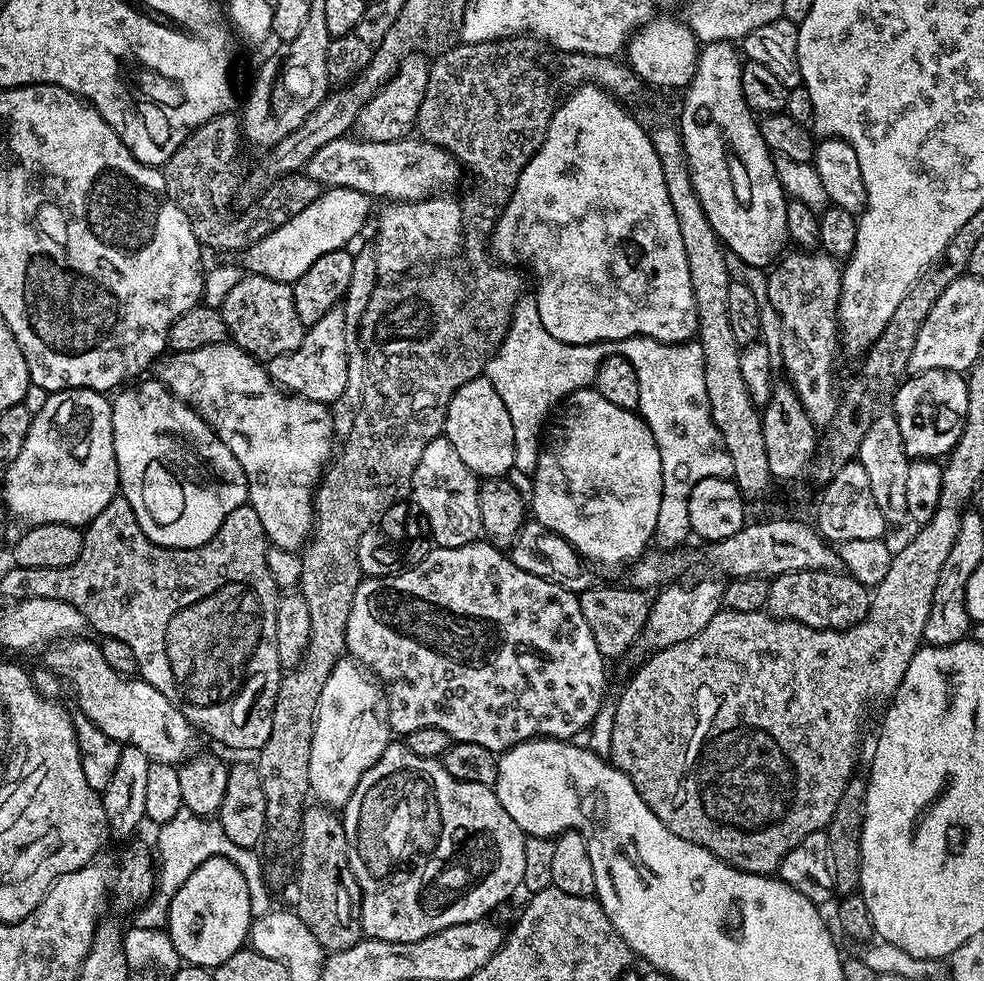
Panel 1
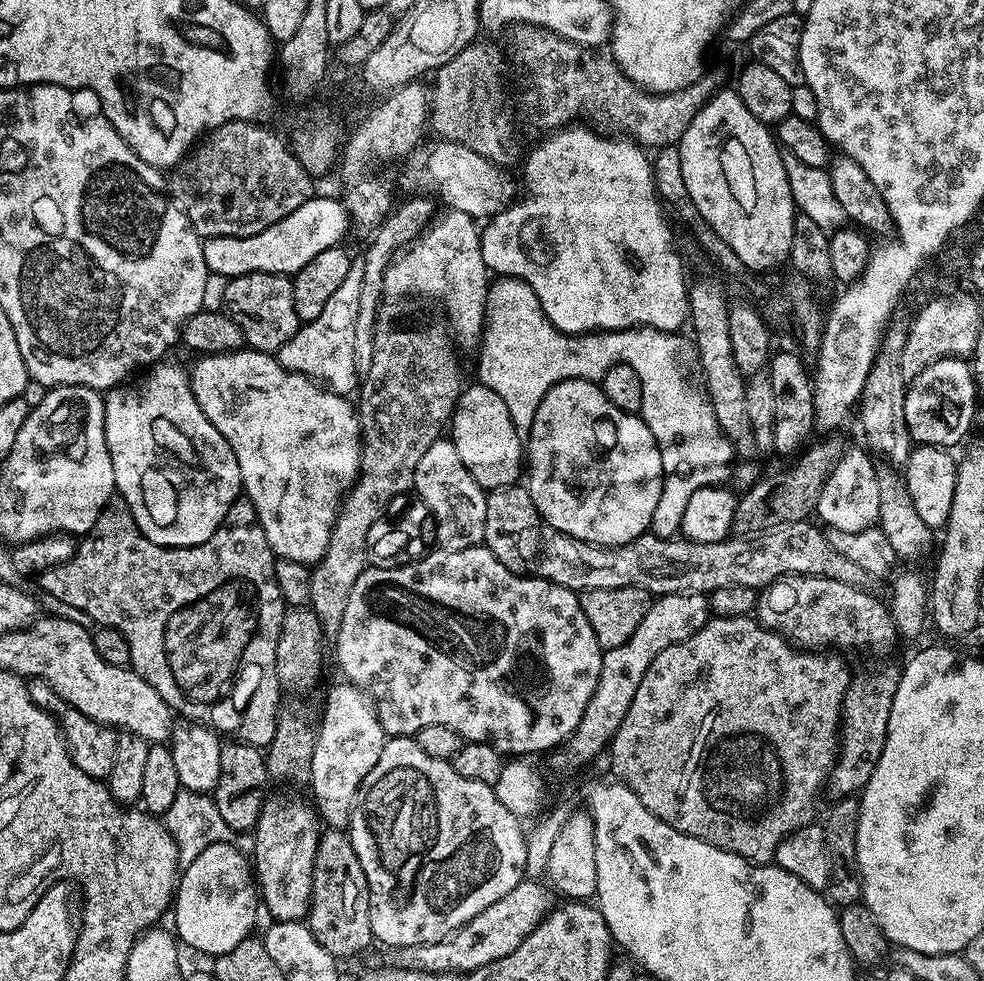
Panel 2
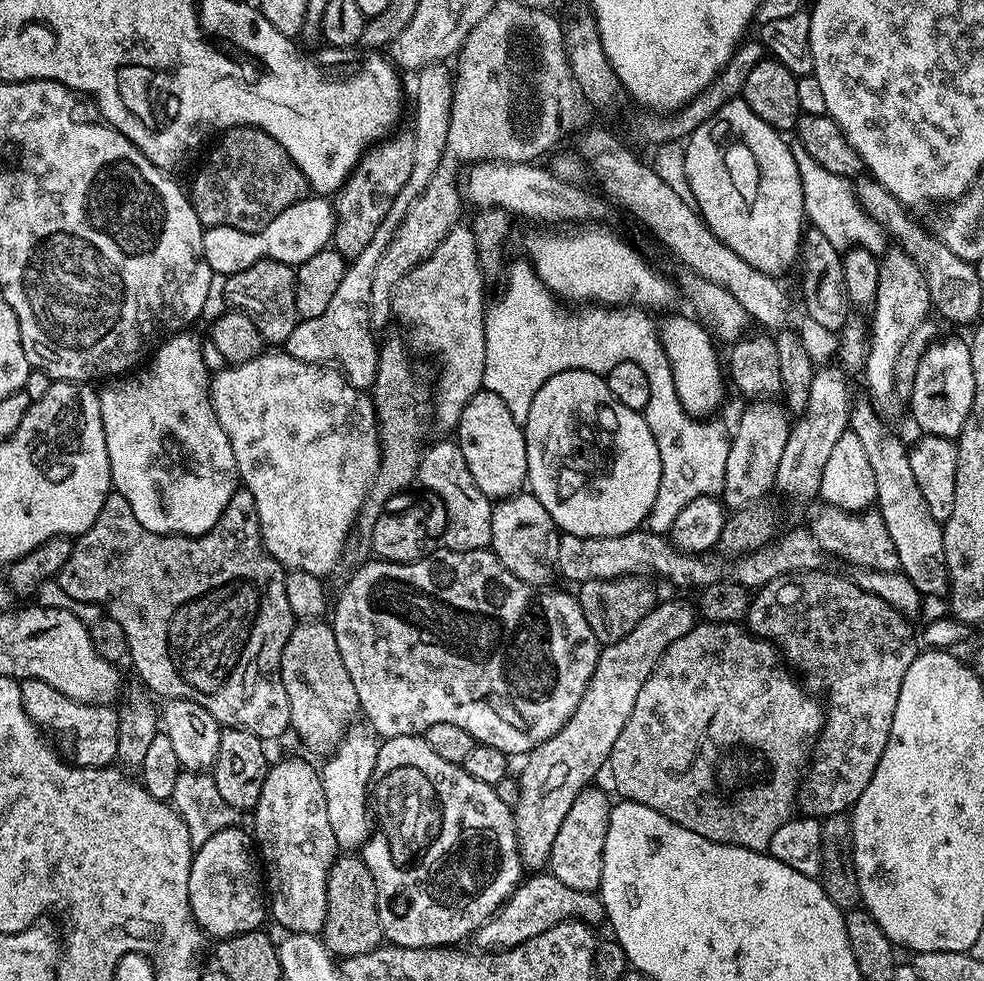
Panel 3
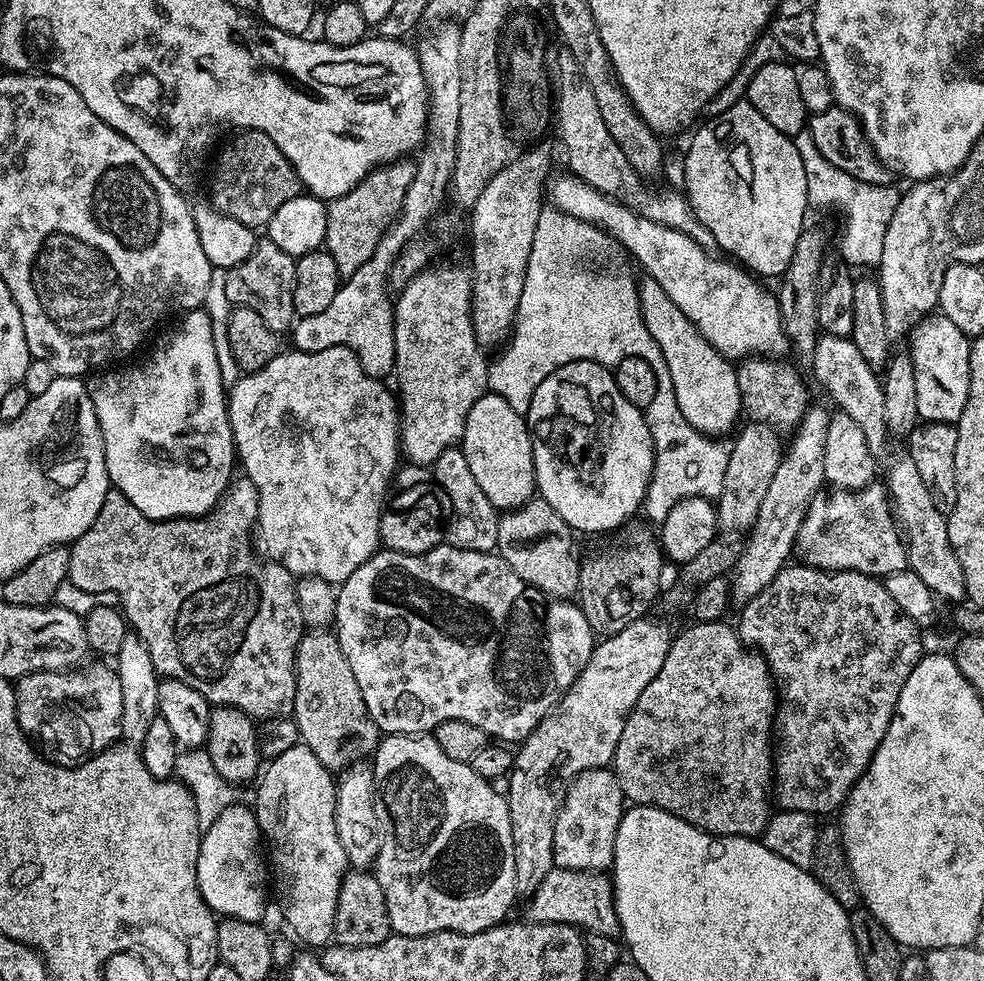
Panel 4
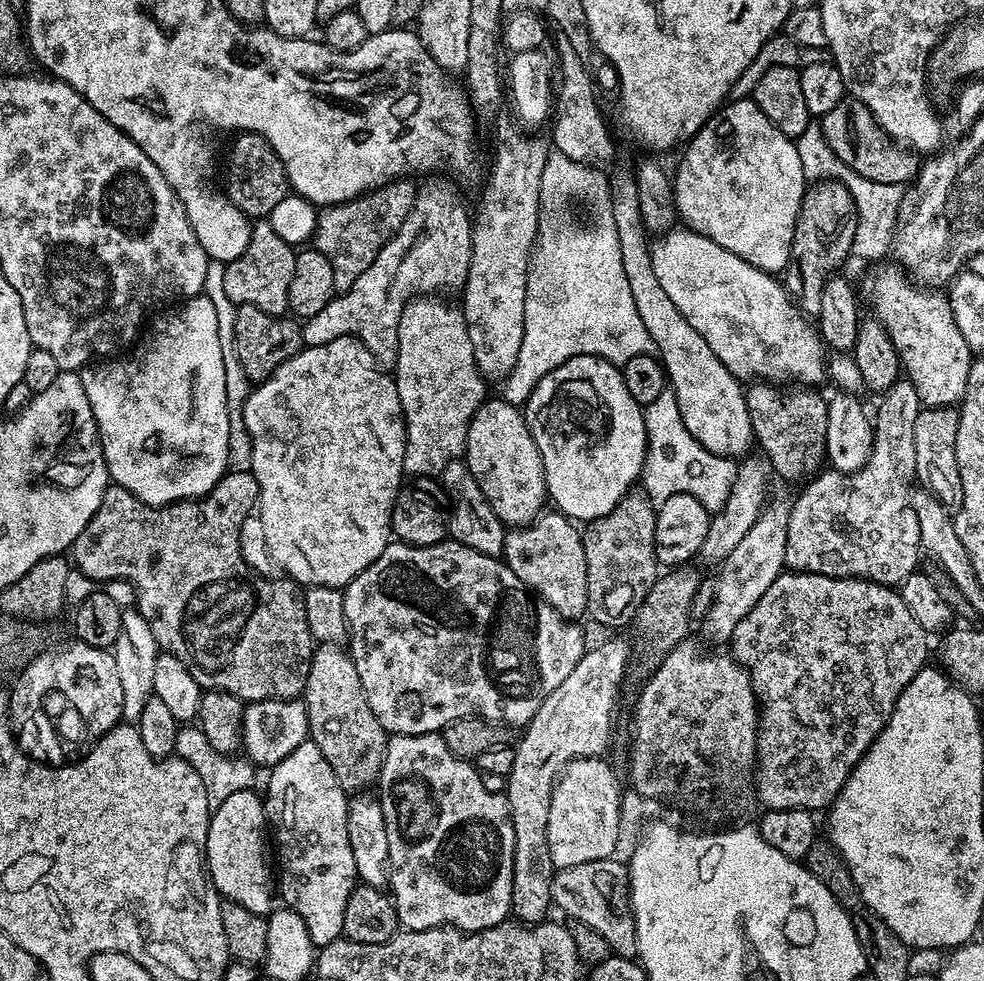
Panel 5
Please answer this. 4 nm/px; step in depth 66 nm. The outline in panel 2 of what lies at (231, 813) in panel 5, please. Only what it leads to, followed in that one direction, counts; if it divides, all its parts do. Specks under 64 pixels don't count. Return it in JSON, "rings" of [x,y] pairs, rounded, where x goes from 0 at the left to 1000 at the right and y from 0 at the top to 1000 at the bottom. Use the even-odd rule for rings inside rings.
{"rings":[[[239,859],[217,860],[210,862],[197,879],[186,886],[179,903],[177,930],[179,926],[178,953],[182,961],[199,970],[208,970],[212,977],[218,977],[238,968],[242,960],[253,957],[259,947],[259,928],[262,920],[262,909],[258,904],[258,885],[239,864]]]}

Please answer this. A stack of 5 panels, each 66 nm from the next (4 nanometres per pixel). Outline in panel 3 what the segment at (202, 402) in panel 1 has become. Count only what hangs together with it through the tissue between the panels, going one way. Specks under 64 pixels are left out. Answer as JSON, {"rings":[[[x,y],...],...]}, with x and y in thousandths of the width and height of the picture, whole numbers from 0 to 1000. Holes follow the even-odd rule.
{"rings":[[[272,357],[259,363],[254,369],[229,373],[218,380],[213,387],[213,407],[215,417],[230,438],[230,446],[238,459],[238,471],[242,489],[247,496],[258,504],[258,516],[262,516],[264,546],[268,549],[268,560],[290,580],[305,580],[324,589],[332,589],[346,575],[350,567],[350,558],[354,555],[354,545],[359,545],[366,527],[366,517],[374,507],[376,495],[384,483],[386,474],[386,437],[382,430],[382,415],[378,413],[377,403],[371,397],[361,396],[350,386],[345,374],[331,371],[312,371],[293,362],[289,357]]]}

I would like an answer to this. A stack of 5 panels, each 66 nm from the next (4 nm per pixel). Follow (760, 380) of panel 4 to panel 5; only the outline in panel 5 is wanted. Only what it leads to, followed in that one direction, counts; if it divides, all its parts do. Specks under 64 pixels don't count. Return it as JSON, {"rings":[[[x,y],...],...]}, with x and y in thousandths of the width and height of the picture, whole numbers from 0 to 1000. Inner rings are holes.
{"rings":[[[764,389],[759,392],[756,401],[758,418],[762,418],[762,434],[767,452],[770,457],[772,453],[771,460],[780,470],[784,480],[788,484],[790,481],[797,489],[811,489],[815,485],[824,486],[834,476],[832,473],[838,472],[837,443],[841,425],[841,408],[833,405],[829,400],[832,399],[822,398],[817,393],[790,393],[784,389]]]}

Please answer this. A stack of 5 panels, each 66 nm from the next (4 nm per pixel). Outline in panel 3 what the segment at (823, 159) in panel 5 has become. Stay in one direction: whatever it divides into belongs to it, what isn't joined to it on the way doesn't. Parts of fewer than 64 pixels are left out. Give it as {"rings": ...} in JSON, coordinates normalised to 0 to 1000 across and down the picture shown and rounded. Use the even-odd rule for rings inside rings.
{"rings":[[[808,146],[805,152],[815,187],[817,219],[822,229],[834,234],[848,253],[855,257],[873,252],[891,261],[897,260],[902,248],[899,233],[876,214],[870,204],[867,189],[859,180],[832,168],[814,147]]]}

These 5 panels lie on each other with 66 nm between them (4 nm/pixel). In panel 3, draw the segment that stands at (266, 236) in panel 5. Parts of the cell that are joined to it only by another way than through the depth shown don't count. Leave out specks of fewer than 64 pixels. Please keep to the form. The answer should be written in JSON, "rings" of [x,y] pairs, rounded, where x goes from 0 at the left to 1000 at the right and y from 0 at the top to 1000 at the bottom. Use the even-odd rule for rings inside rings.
{"rings":[[[274,264],[258,267],[250,275],[231,282],[228,305],[239,317],[249,318],[258,328],[262,340],[276,353],[288,352],[295,345],[303,328],[299,292],[301,291],[301,273],[285,266]]]}

